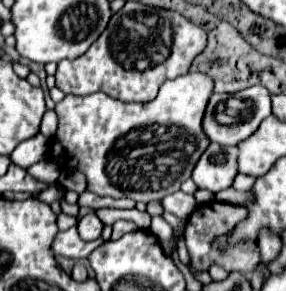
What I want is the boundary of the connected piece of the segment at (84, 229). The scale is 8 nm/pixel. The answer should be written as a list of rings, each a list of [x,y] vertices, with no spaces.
[[[94,212],[86,214],[80,222],[78,222],[78,234],[82,240],[96,240],[102,234],[104,224],[100,222],[100,218],[96,218]]]

